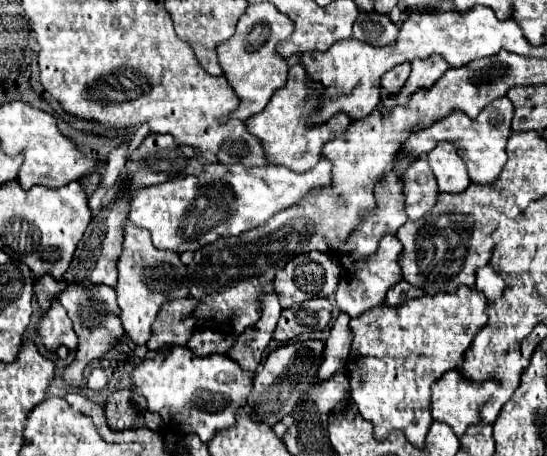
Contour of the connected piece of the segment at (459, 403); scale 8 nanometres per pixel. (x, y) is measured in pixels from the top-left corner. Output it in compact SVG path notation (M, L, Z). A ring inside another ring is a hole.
M447 371L435 385L433 385L433 419L447 423L457 437L465 433L465 429L473 423L479 423L479 407L495 393L501 385L497 381L475 383L463 379L457 371Z

